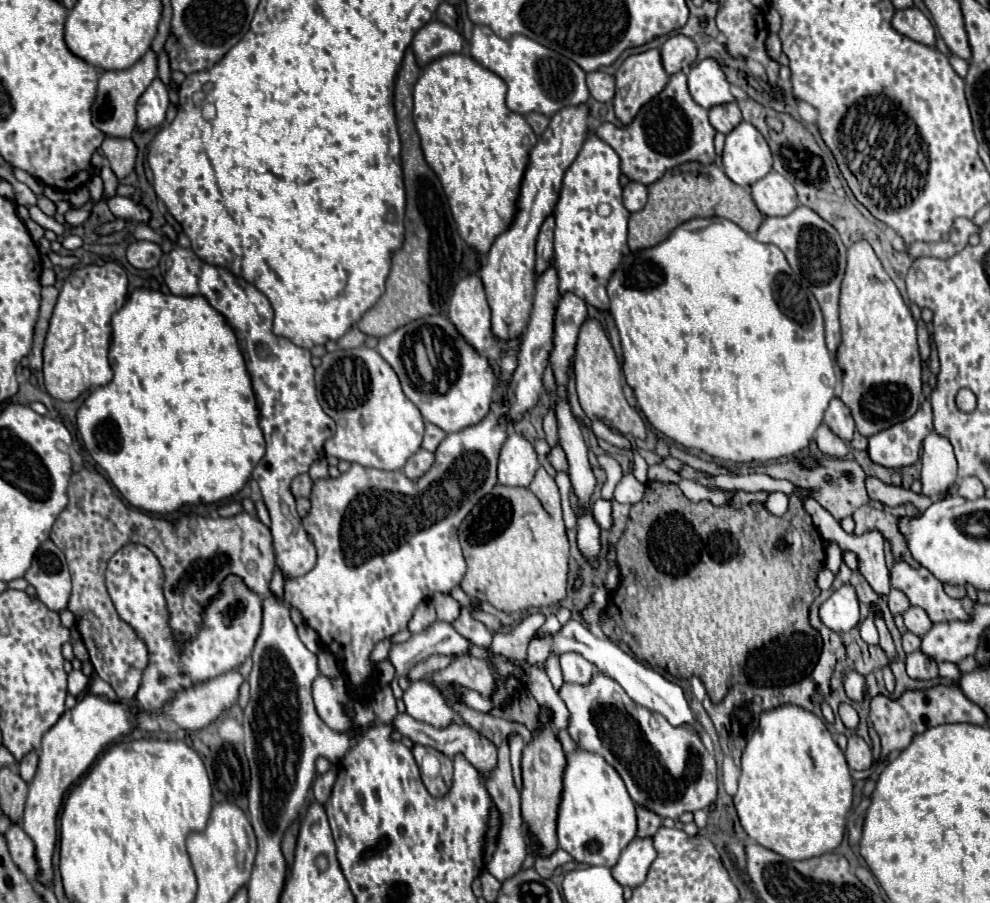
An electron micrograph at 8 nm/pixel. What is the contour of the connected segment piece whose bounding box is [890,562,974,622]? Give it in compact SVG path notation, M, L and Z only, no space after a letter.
M896 562L890 572L892 586L902 590L910 604L920 606L928 612L932 622L946 620L966 620L972 612L974 602L970 598L954 600L950 598L942 582L936 580L926 568L910 568L906 562Z

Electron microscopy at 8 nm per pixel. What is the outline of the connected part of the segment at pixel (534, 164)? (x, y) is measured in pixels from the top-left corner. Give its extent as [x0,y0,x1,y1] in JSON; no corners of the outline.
[480,104,590,342]

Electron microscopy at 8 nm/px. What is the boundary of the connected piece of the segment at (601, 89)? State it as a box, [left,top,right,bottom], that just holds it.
[586,70,614,102]

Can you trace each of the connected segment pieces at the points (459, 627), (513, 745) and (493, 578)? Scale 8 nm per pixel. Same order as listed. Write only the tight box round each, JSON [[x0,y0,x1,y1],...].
[[452,608,492,648],[510,734,524,790],[458,468,570,612]]

